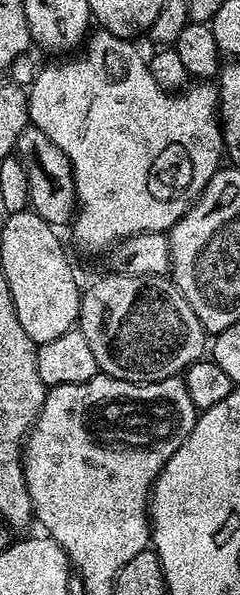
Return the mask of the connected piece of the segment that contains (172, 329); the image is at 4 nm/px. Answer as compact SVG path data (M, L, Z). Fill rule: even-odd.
M114 272L97 278L88 289L86 286L79 298L77 328L89 342L93 359L97 359L99 373L105 377L138 385L180 376L184 369L200 360L208 348L209 334L201 319L193 315L193 307L189 307L185 295L181 295L175 282L166 276Z

